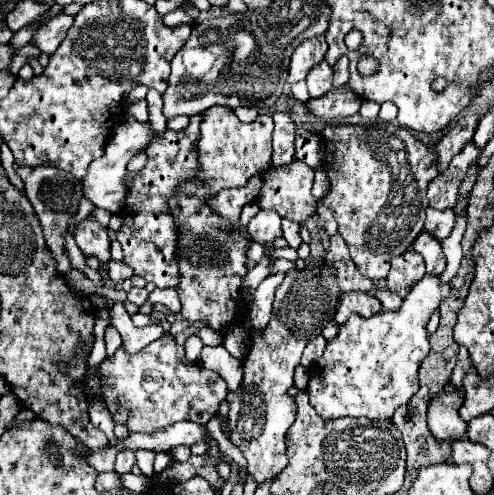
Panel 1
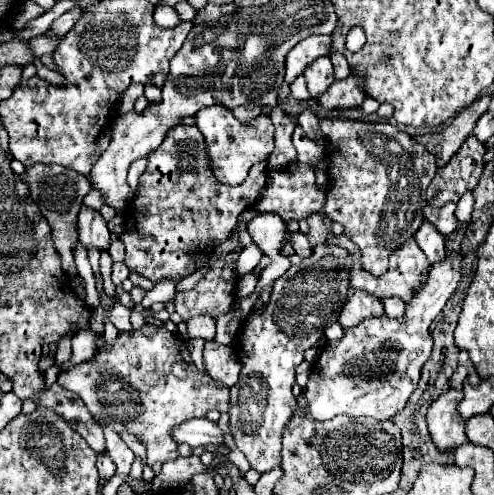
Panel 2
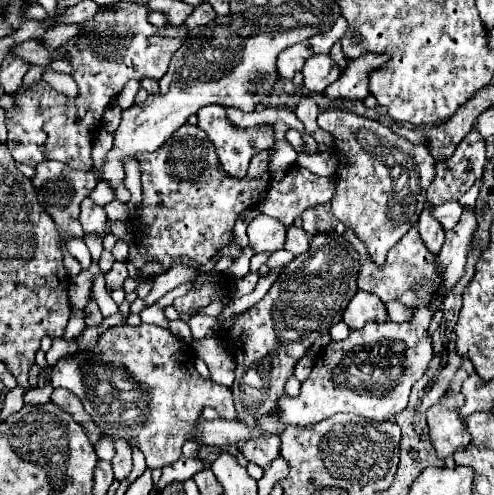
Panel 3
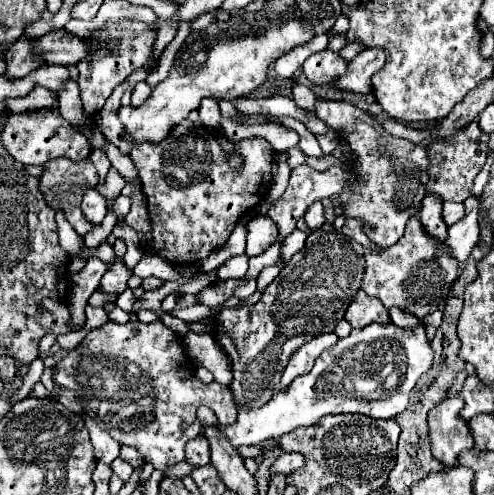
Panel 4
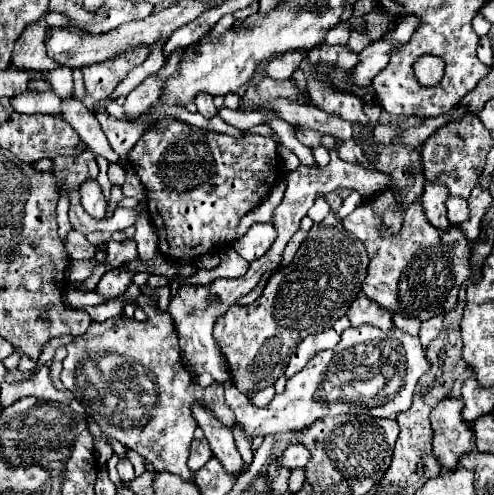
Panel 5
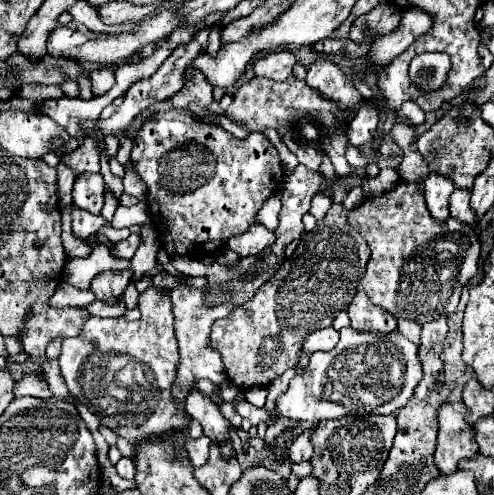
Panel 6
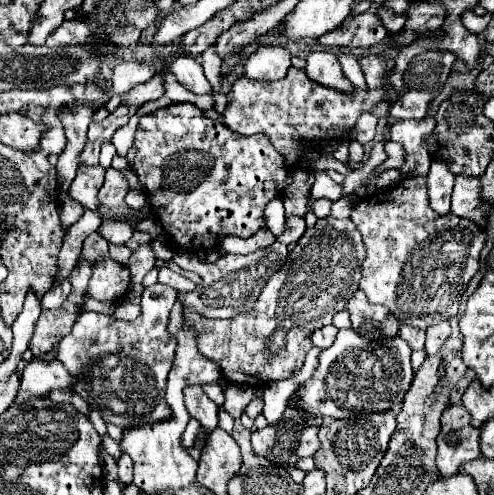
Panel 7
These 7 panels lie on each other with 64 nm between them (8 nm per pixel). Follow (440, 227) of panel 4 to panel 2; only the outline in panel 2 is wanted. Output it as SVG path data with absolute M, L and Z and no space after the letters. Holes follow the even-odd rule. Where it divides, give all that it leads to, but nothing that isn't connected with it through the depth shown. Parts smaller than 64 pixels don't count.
M424 218L424 224L418 228L414 238L418 246L424 250L424 254L428 256L430 264L440 262L444 258L444 236L440 236L440 232L436 232L432 224L428 224L428 218Z

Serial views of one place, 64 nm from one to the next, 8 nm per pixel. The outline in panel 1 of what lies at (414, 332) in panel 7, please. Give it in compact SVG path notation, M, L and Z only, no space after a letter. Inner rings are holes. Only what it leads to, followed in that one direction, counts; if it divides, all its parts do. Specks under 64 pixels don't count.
M376 280L376 298L382 302L382 306L384 306L384 310L388 310L388 312L396 312L396 308L400 308L400 304L402 304L402 298L400 296L396 296L394 292L390 292L388 288L386 288L386 280Z

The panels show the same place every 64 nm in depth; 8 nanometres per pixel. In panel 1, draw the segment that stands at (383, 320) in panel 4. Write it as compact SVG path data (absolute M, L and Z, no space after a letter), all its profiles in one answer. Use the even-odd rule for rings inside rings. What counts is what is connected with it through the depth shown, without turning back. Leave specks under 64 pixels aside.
M348 292L340 298L334 320L338 324L344 324L352 314L358 314L358 316L368 316L370 314L370 316L374 316L380 310L382 310L382 304L376 296L362 294L362 292Z

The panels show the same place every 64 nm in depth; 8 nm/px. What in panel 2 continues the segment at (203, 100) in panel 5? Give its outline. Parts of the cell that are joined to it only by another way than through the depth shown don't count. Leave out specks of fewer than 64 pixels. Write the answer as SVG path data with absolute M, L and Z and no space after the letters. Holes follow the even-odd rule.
M208 106L196 114L196 126L206 138L208 156L212 160L212 172L224 184L232 184L232 186L242 184L244 178L248 176L248 170L256 162L268 160L268 156L274 150L274 138L272 138L274 126L266 114L260 114L250 124L242 124L240 120L234 118L234 114L228 108Z

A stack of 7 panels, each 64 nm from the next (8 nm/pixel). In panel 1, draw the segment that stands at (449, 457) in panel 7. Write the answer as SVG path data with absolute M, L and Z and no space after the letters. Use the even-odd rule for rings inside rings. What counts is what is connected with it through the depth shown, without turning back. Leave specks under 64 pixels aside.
M444 390L428 404L428 426L438 442L452 442L466 434L466 422L458 416L462 402L460 390Z

